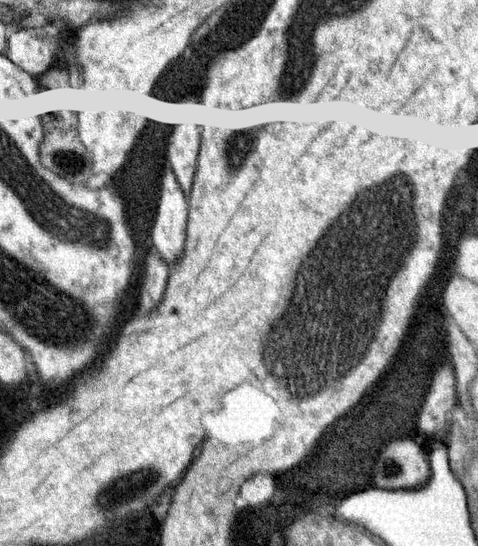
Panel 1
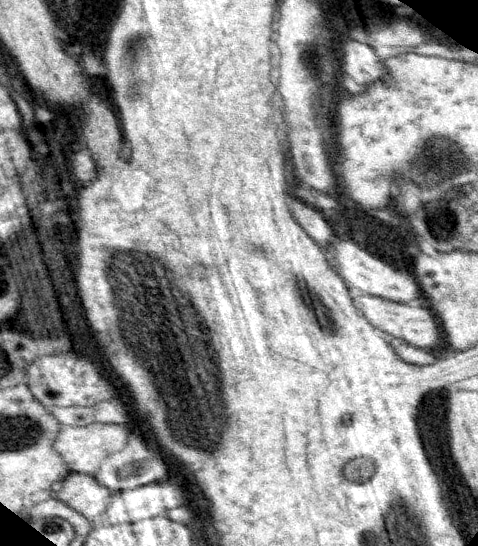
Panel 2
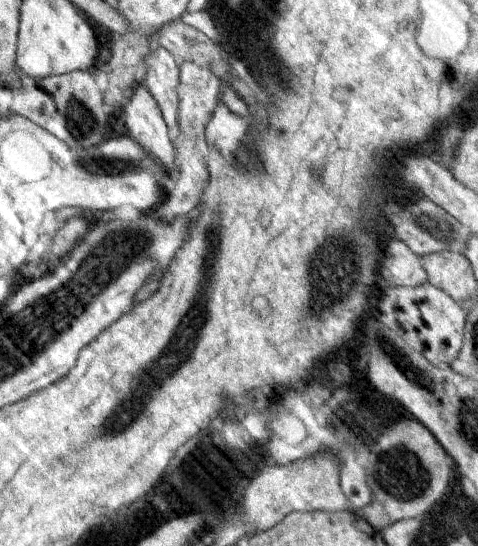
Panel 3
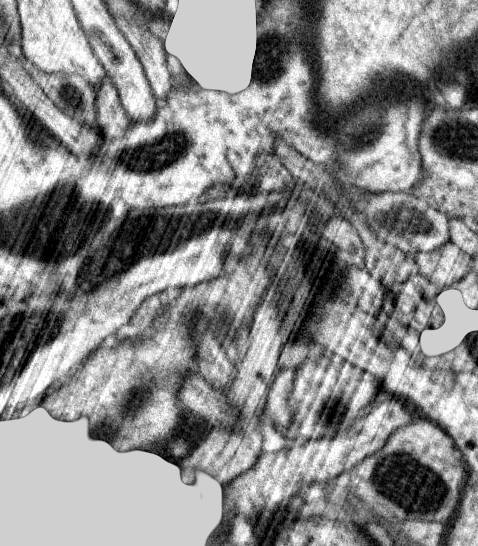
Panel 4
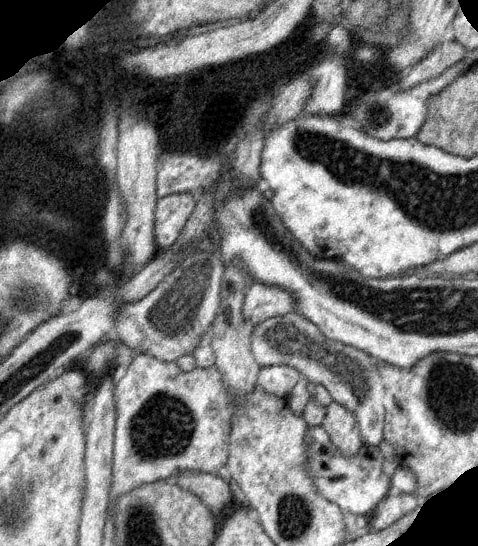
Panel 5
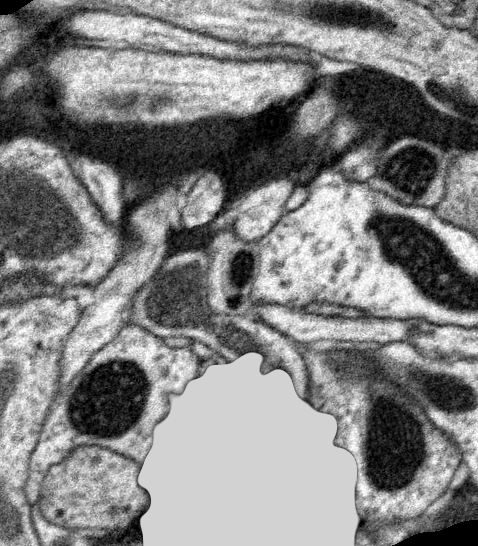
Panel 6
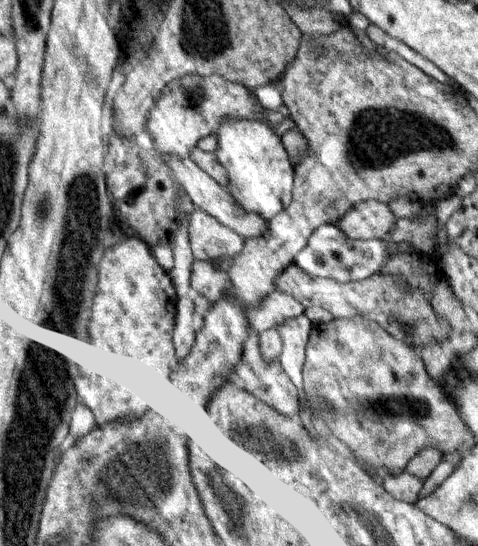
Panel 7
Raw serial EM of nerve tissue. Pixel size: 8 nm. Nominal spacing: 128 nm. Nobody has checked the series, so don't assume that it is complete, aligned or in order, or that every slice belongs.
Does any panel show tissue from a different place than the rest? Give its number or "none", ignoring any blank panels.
none

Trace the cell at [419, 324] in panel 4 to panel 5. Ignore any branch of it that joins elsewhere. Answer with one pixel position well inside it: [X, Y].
[355, 483]

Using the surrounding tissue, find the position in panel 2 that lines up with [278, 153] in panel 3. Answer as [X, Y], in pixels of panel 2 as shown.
[311, 377]

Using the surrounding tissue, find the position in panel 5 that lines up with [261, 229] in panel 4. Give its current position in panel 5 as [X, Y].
[288, 270]

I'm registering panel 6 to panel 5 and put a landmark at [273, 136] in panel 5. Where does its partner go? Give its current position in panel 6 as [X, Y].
[317, 155]

